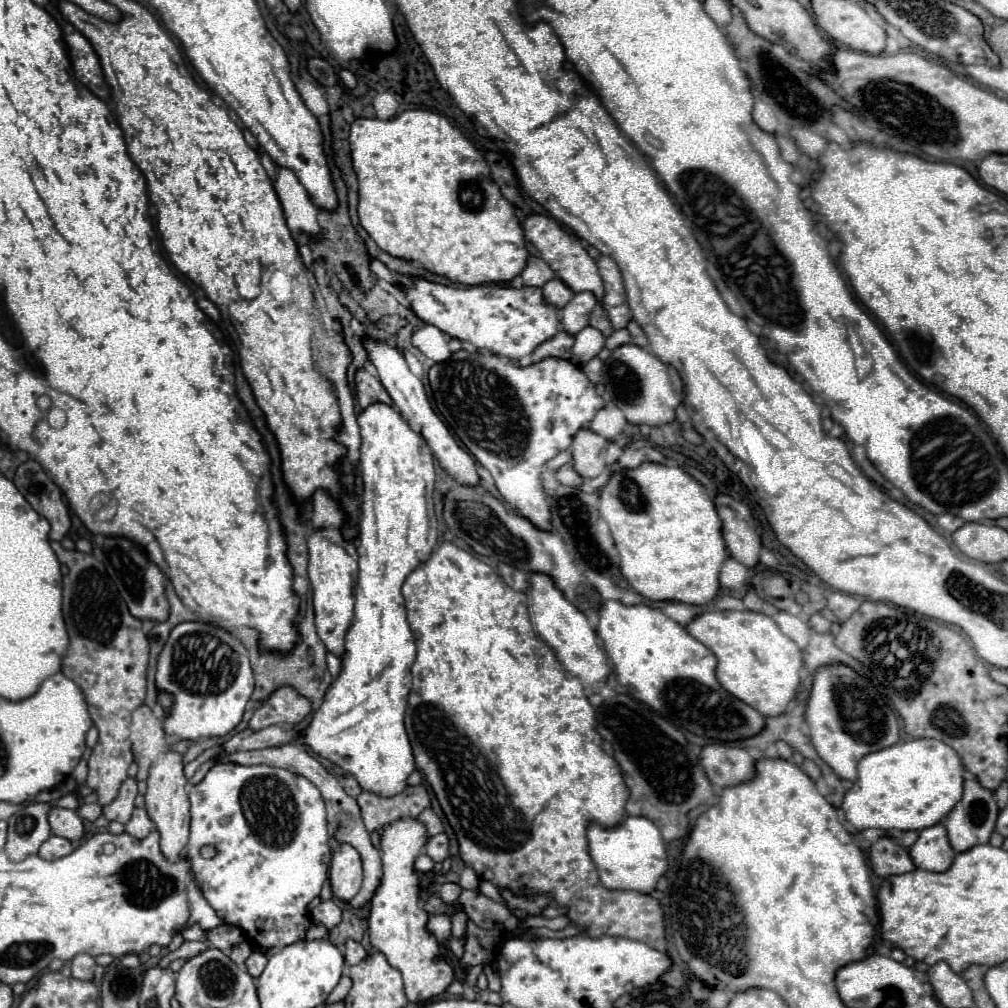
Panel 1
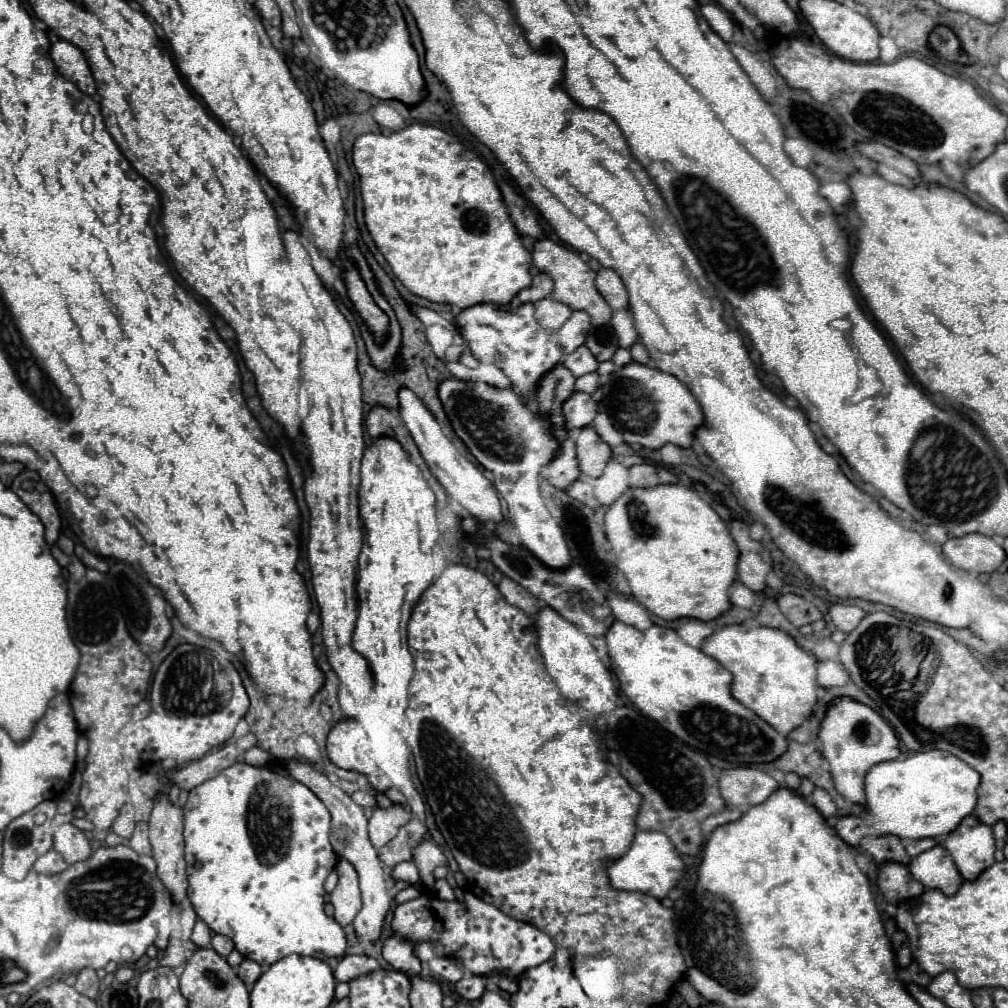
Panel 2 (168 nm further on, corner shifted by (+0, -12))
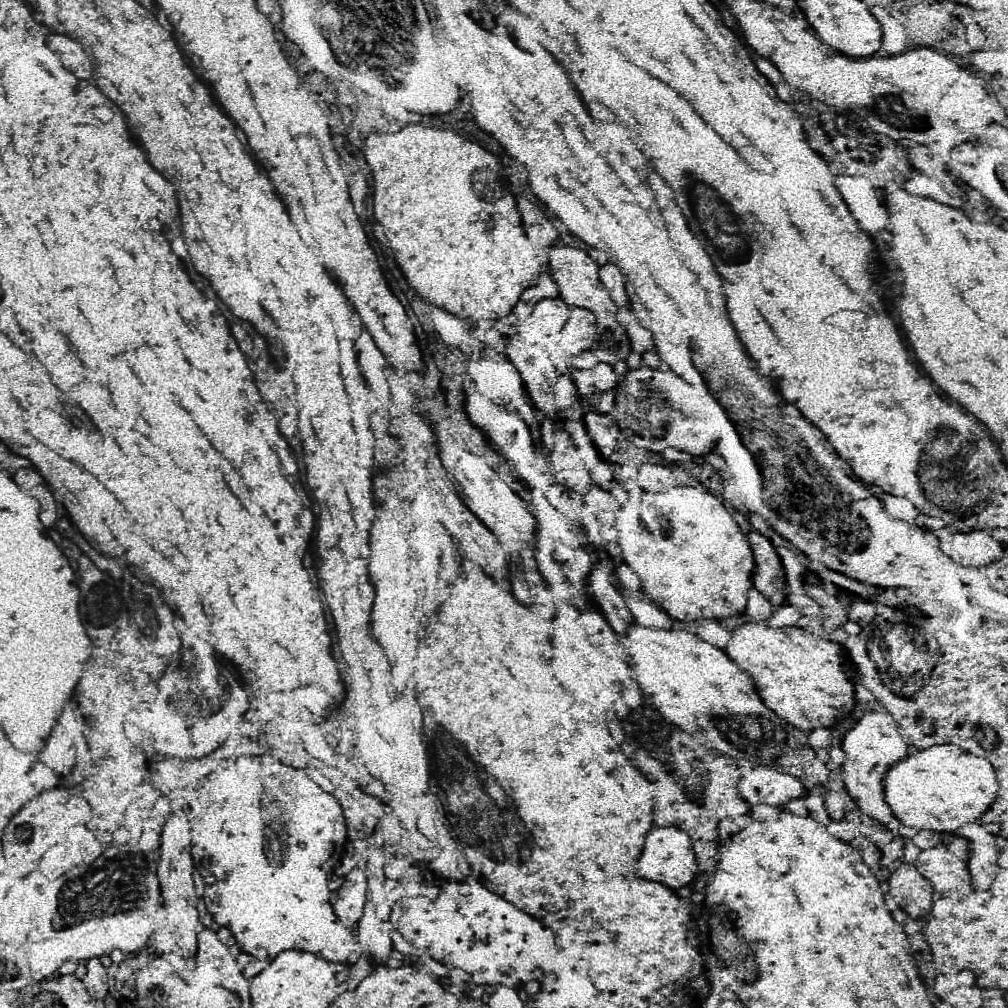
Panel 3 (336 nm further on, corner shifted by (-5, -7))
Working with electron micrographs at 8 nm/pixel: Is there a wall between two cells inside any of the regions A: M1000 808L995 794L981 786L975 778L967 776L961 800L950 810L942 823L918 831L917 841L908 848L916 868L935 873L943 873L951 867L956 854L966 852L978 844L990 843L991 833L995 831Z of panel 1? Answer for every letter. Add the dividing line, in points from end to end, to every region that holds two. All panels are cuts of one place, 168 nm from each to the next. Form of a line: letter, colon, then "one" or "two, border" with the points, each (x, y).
A: two, border (943, 822), (948, 842), (956, 853)

